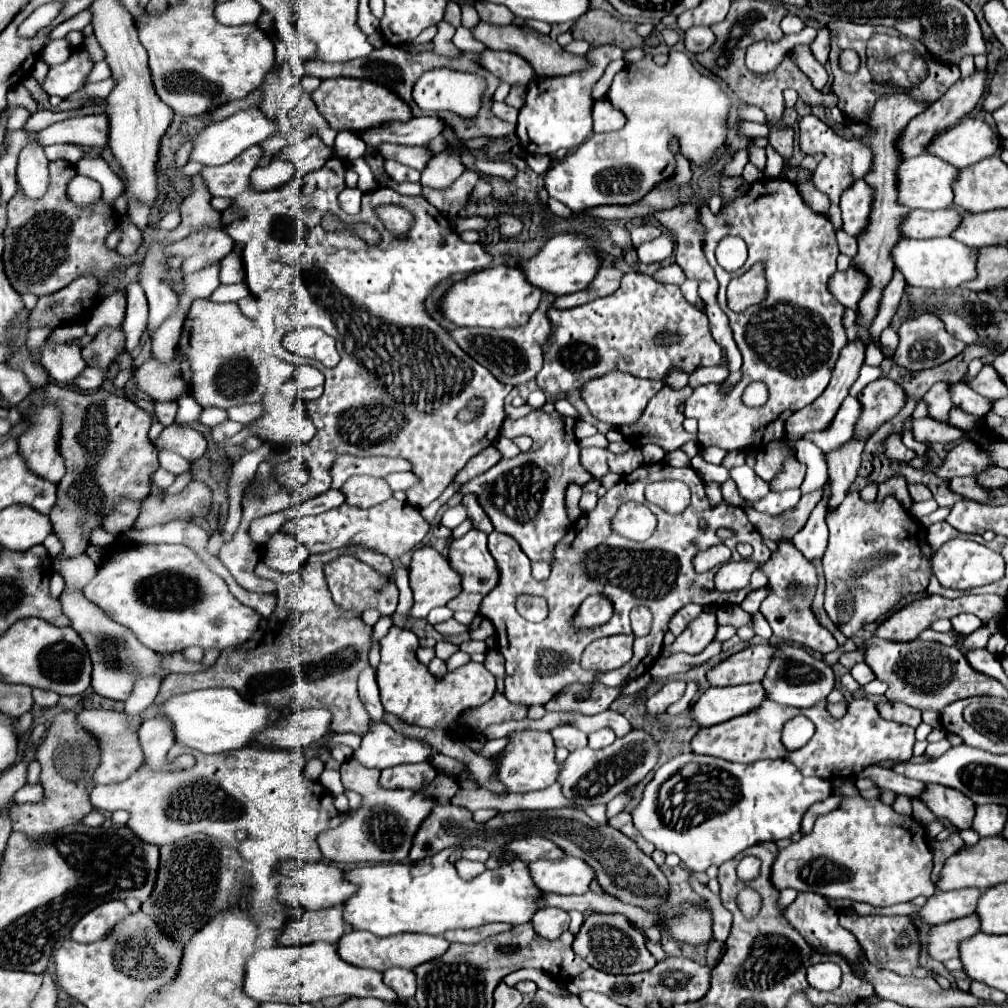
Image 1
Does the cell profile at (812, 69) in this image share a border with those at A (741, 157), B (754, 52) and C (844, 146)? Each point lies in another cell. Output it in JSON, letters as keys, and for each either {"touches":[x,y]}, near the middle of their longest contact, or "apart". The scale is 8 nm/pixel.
{"A":"apart","B":{"touches":[799,45]},"C":"apart"}

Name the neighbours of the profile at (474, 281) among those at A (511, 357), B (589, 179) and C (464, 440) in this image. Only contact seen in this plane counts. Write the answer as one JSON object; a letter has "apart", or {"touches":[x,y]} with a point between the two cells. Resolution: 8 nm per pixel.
{"A":{"touches":[506,326]},"B":"apart","C":{"touches":[481,269]}}

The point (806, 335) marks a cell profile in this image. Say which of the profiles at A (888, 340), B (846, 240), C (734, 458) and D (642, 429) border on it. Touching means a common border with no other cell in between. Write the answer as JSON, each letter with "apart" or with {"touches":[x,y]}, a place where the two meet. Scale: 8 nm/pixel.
{"A":"apart","B":{"touches":[837,241]},"C":{"touches":[736,449]},"D":{"touches":[689,397]}}

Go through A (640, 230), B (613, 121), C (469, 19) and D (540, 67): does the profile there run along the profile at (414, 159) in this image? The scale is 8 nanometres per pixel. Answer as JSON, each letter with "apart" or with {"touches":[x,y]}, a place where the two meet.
{"A":"apart","B":"apart","C":"apart","D":"apart"}

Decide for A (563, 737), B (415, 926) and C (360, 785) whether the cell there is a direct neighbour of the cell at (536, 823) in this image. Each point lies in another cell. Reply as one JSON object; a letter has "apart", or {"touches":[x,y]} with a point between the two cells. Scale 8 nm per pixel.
{"A":"apart","B":{"touches":[432,854]},"C":{"touches":[417,831]}}

